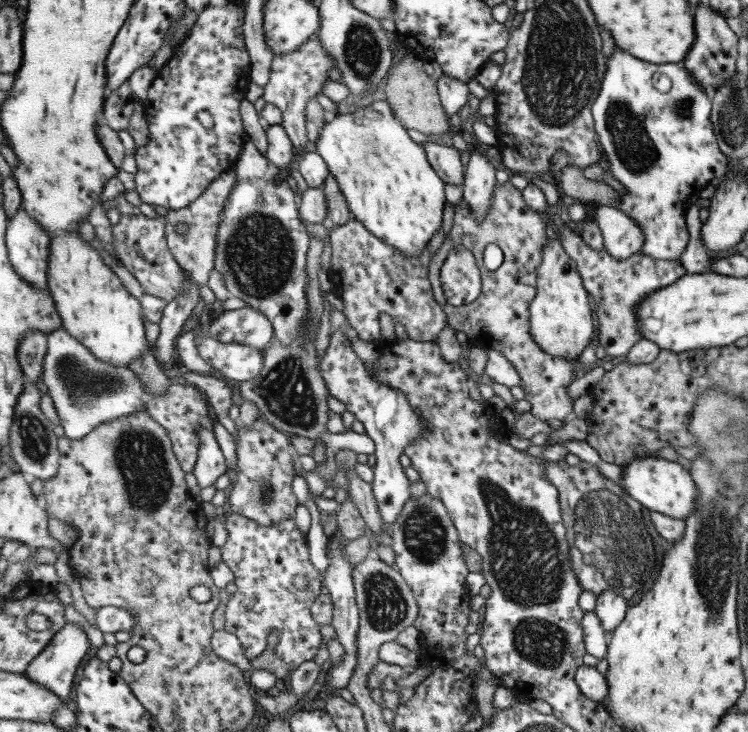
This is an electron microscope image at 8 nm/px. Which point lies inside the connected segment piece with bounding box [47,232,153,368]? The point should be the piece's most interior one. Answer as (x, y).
(96, 308)

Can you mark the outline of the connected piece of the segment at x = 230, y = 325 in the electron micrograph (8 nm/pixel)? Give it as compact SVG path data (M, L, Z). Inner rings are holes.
M251 306L224 311L209 328L209 335L225 343L251 345L265 350L275 340L269 317Z

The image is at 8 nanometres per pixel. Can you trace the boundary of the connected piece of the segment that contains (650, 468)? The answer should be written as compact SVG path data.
M637 457L637 460L623 467L623 479L619 483L651 511L681 520L687 520L689 515L695 513L697 500L700 500L700 491L697 490L697 482L693 480L691 472L685 470L679 462L659 457Z

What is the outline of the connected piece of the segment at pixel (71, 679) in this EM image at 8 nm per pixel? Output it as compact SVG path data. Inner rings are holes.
M67 623L63 626L60 633L52 639L48 648L36 658L35 661L29 665L26 670L26 674L29 675L33 681L45 685L47 689L51 689L60 698L68 700L73 692L73 686L75 686L75 676L77 676L77 670L81 668L83 662L87 660L91 652L91 642L89 642L89 634L85 632L85 628L77 626L77 624Z

